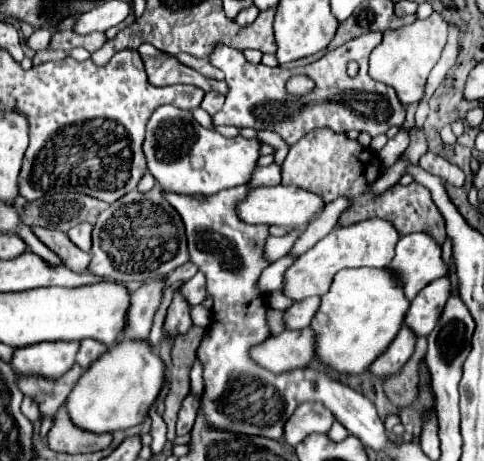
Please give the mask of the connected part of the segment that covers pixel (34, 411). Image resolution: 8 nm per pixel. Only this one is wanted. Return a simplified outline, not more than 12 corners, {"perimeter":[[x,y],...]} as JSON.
{"perimeter":[[23,397],[21,411],[29,421],[39,419],[33,399]]}

